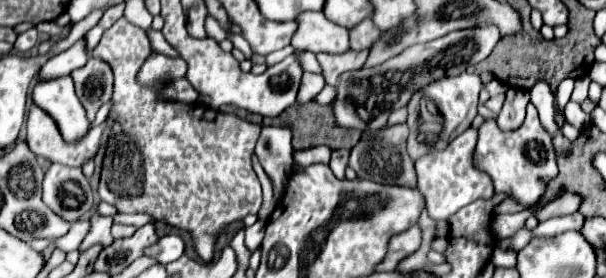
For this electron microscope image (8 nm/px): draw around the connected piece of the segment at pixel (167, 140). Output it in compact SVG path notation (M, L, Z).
M125 18L115 22L103 34L97 48L89 52L89 56L107 60L115 74L115 106L111 108L111 112L115 114L115 122L111 122L113 134L109 138L109 148L103 162L99 196L103 202L113 204L119 212L151 214L155 220L191 232L199 248L199 256L203 260L211 260L217 232L229 222L243 220L247 214L257 214L261 208L261 182L253 170L251 160L261 126L241 120L233 114L217 112L197 102L183 104L159 100L157 90L145 90L135 82L135 74L149 54L151 44L145 30L129 24Z

